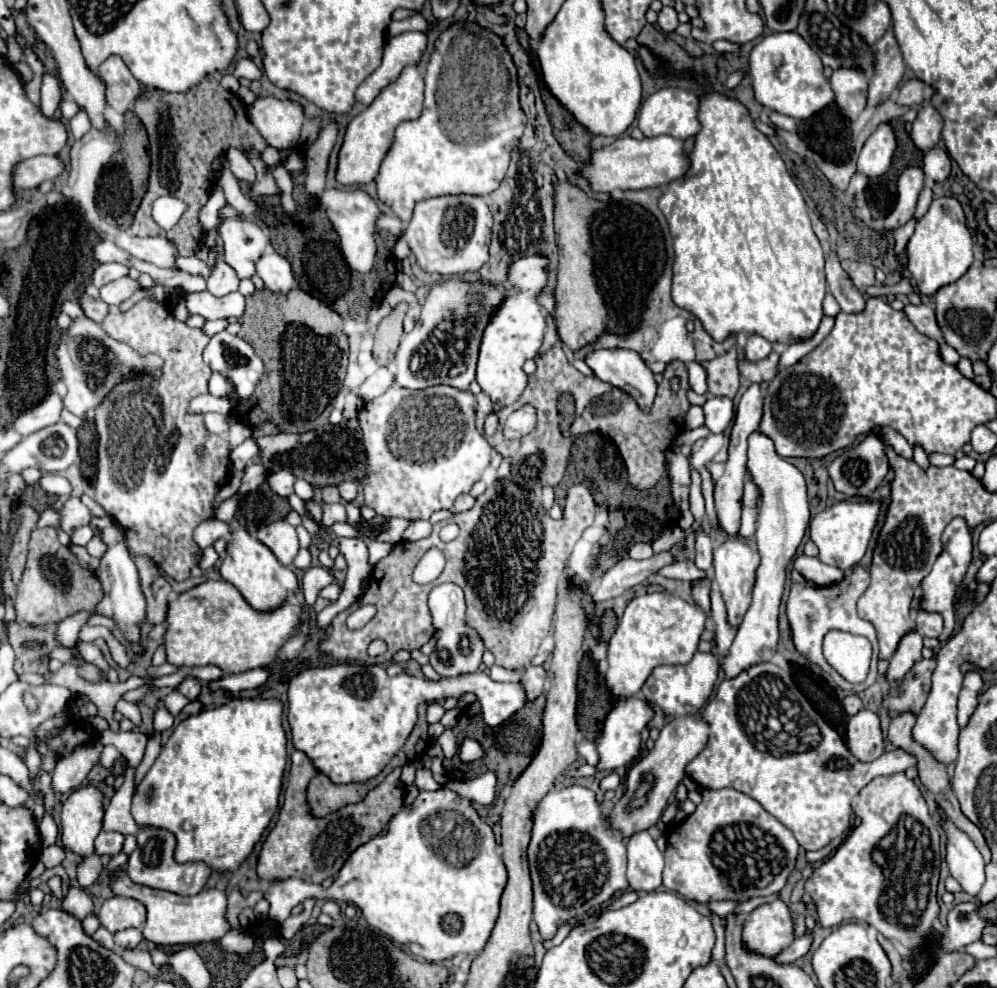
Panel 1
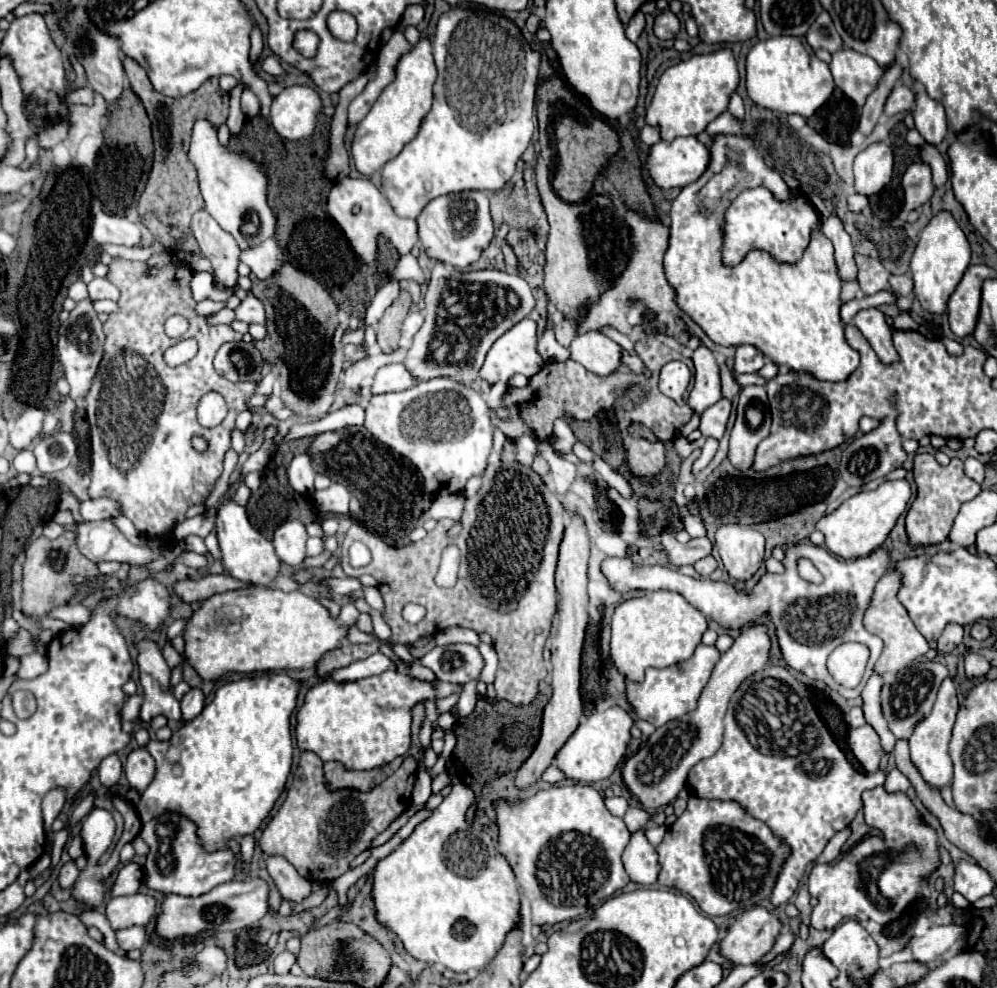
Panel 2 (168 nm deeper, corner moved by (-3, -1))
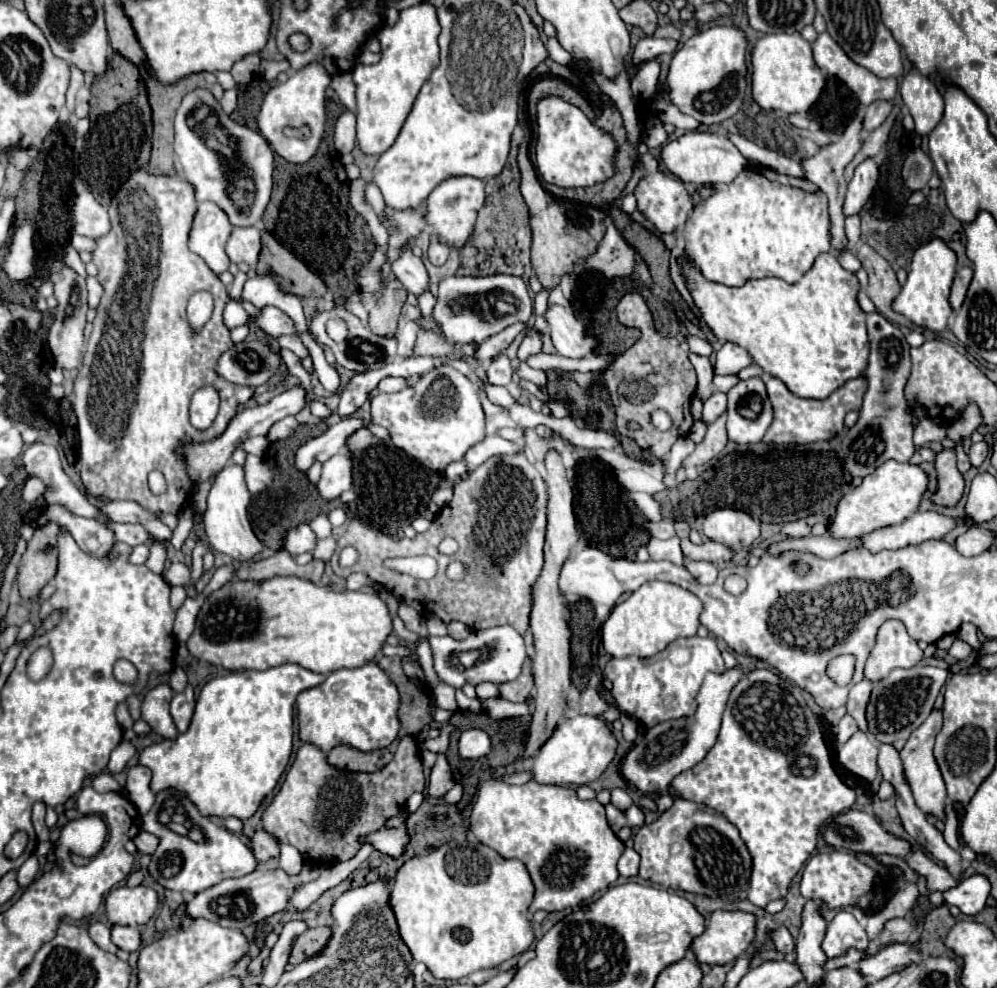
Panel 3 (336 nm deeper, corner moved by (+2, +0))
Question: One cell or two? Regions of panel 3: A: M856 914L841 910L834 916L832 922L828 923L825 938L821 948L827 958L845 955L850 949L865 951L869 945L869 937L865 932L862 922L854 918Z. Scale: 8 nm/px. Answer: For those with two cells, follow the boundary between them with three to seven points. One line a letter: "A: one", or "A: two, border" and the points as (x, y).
A: one

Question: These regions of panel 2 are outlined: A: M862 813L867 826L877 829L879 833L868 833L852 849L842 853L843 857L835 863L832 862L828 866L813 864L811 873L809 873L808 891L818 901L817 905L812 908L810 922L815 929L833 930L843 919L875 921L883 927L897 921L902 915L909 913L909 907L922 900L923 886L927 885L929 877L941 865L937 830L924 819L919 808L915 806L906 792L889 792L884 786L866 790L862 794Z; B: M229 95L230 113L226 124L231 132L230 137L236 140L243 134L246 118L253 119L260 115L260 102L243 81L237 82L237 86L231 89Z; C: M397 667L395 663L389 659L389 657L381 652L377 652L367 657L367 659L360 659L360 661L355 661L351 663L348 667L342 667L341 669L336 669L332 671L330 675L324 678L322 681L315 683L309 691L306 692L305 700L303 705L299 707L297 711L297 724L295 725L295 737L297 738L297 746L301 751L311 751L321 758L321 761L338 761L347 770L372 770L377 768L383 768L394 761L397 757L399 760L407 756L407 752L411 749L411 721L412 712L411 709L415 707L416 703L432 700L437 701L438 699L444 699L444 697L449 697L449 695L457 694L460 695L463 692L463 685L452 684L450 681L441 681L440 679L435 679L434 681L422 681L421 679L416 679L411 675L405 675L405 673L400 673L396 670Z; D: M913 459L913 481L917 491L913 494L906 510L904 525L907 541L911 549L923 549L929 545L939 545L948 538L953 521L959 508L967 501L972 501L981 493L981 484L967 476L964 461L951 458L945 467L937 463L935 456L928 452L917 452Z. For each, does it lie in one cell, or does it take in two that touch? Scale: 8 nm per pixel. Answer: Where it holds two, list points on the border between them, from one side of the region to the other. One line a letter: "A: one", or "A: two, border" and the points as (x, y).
A: one
B: two, border (245, 86), (240, 95), (239, 106), (246, 117)
C: two, border (395, 670), (385, 670), (356, 680), (338, 681), (327, 677)
D: one

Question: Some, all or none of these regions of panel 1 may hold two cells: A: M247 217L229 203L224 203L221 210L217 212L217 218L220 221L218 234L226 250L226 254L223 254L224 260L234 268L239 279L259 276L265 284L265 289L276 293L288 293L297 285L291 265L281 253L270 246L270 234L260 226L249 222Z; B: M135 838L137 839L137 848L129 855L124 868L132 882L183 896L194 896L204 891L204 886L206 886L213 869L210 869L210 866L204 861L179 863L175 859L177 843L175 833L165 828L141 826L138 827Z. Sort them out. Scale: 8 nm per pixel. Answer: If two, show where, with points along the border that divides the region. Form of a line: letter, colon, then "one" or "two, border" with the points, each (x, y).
A: two, border (271, 247), (267, 248), (256, 259), (254, 265), (255, 274)
B: one

